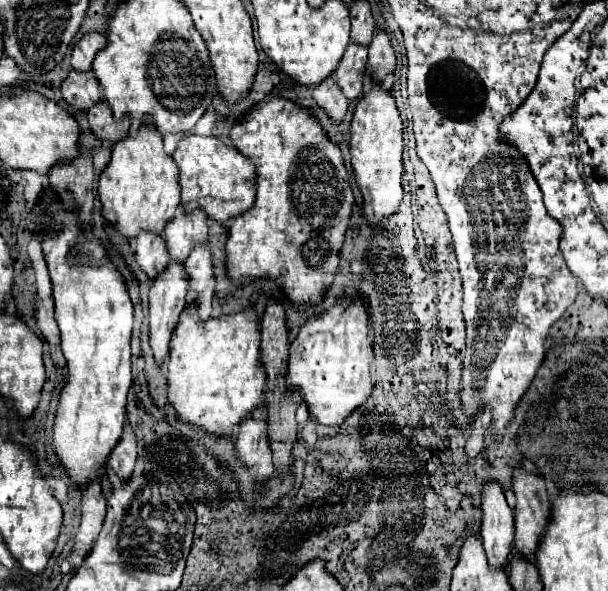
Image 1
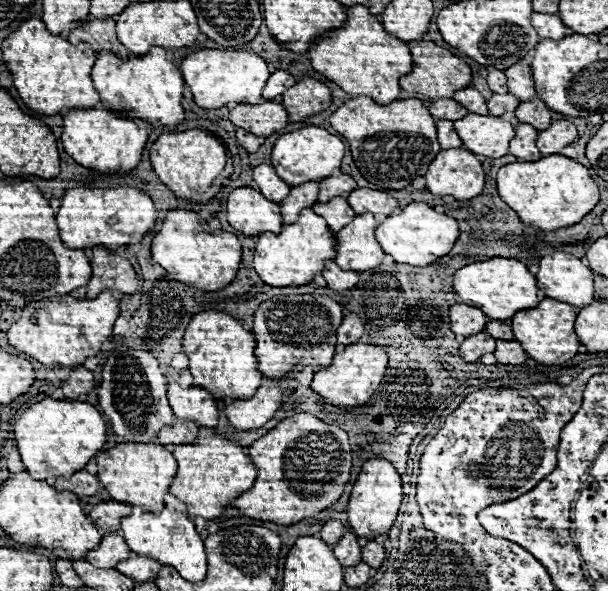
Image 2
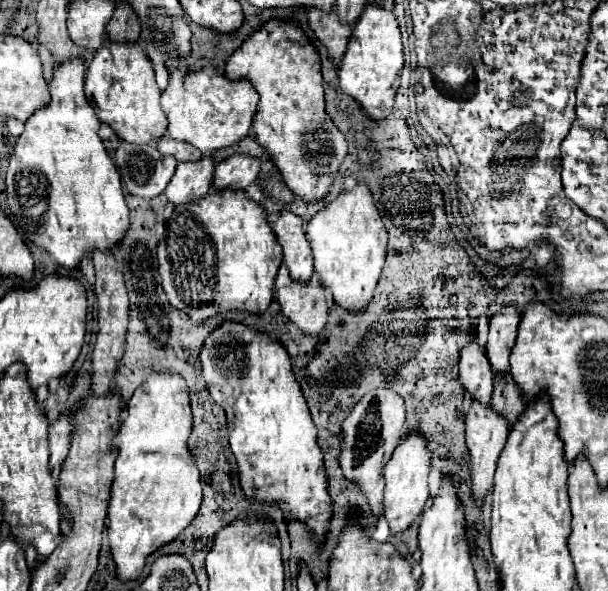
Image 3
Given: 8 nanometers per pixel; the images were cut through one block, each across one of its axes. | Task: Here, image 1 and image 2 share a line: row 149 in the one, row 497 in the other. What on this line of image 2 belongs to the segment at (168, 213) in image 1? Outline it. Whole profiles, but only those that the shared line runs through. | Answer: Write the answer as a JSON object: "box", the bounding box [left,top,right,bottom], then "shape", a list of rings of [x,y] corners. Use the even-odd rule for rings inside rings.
{"box":[98,442,176,512],"shape":[[[122,442],[98,454],[98,480],[110,492],[112,500],[122,500],[132,506],[142,506],[146,512],[162,512],[164,496],[176,474],[172,452],[156,442]]]}

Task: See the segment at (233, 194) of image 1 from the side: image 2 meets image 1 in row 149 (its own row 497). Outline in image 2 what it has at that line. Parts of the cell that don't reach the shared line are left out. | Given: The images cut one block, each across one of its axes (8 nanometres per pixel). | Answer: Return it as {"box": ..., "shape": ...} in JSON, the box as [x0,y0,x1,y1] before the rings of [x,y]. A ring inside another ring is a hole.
{"box":[170,428,256,520],"shape":[[[198,428],[194,444],[176,444],[172,454],[178,460],[178,472],[170,484],[170,494],[188,506],[190,516],[202,516],[206,520],[220,518],[224,506],[244,490],[250,490],[256,480],[256,466],[244,448],[226,436],[216,434],[212,428]]]}

